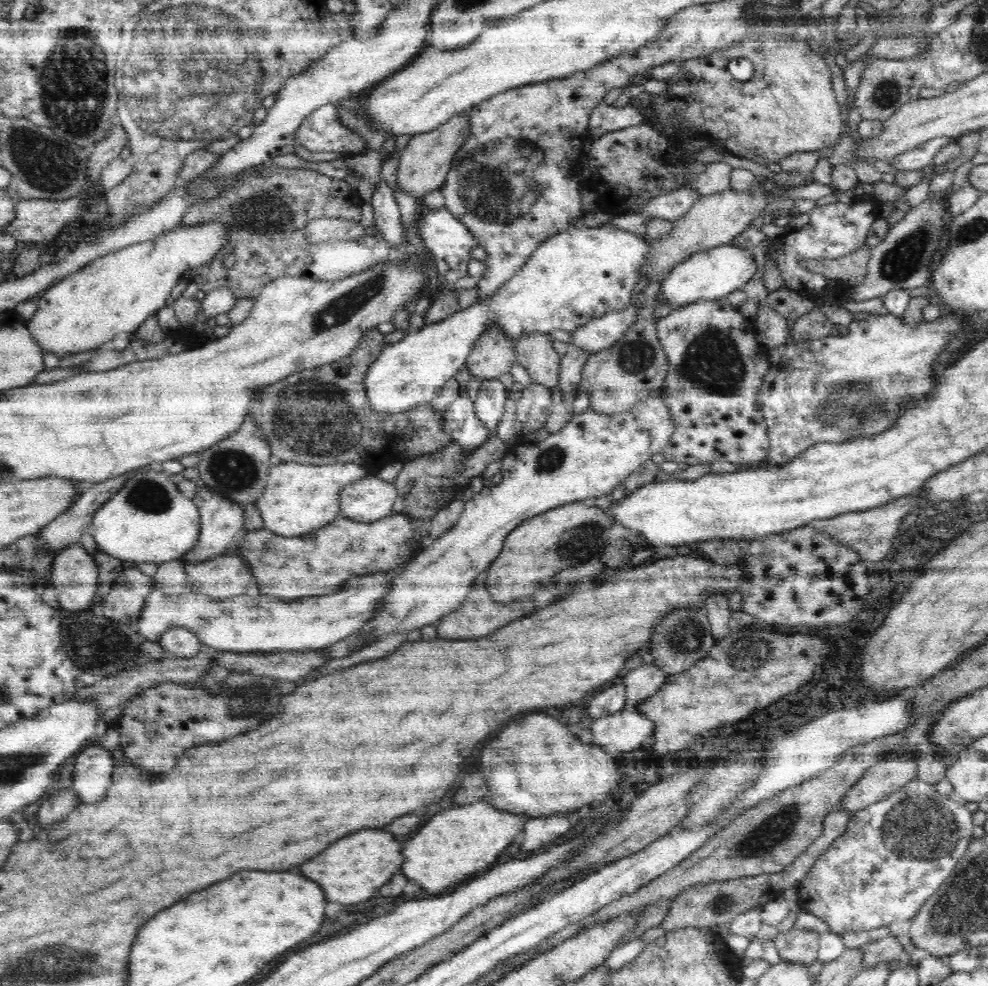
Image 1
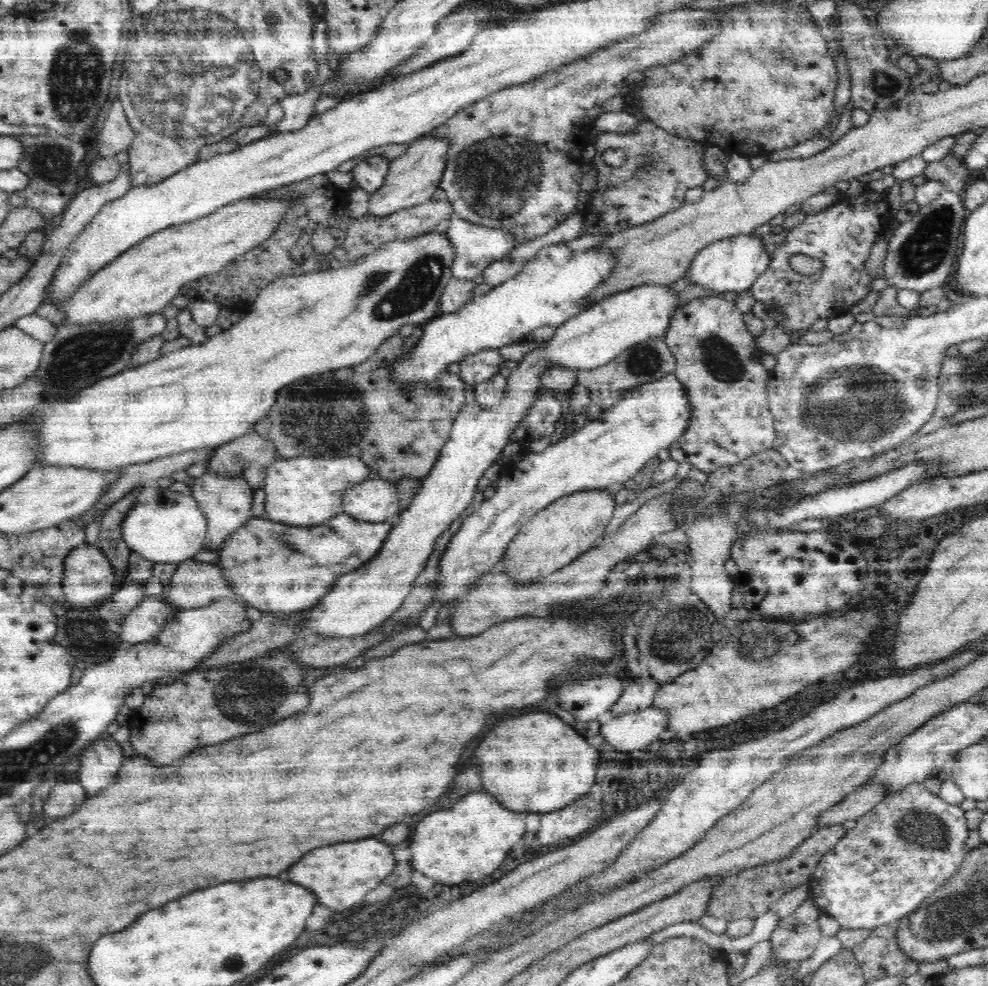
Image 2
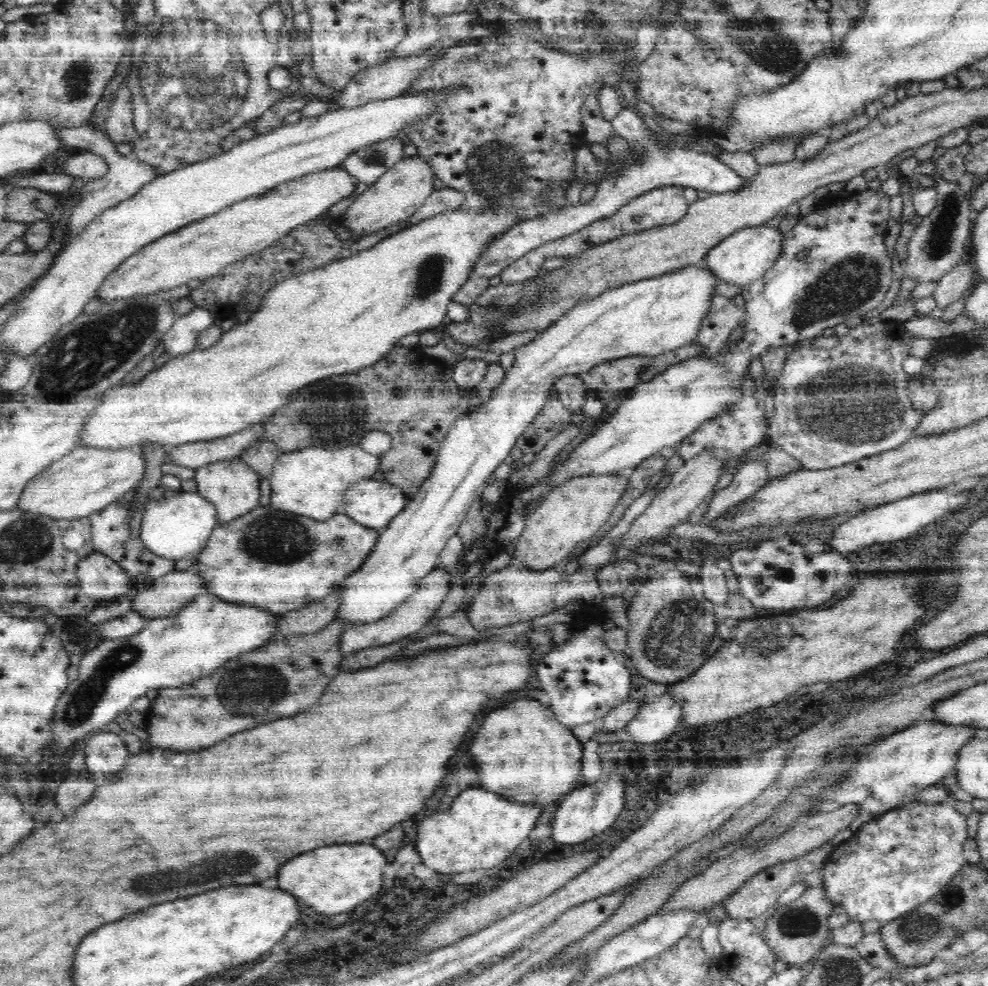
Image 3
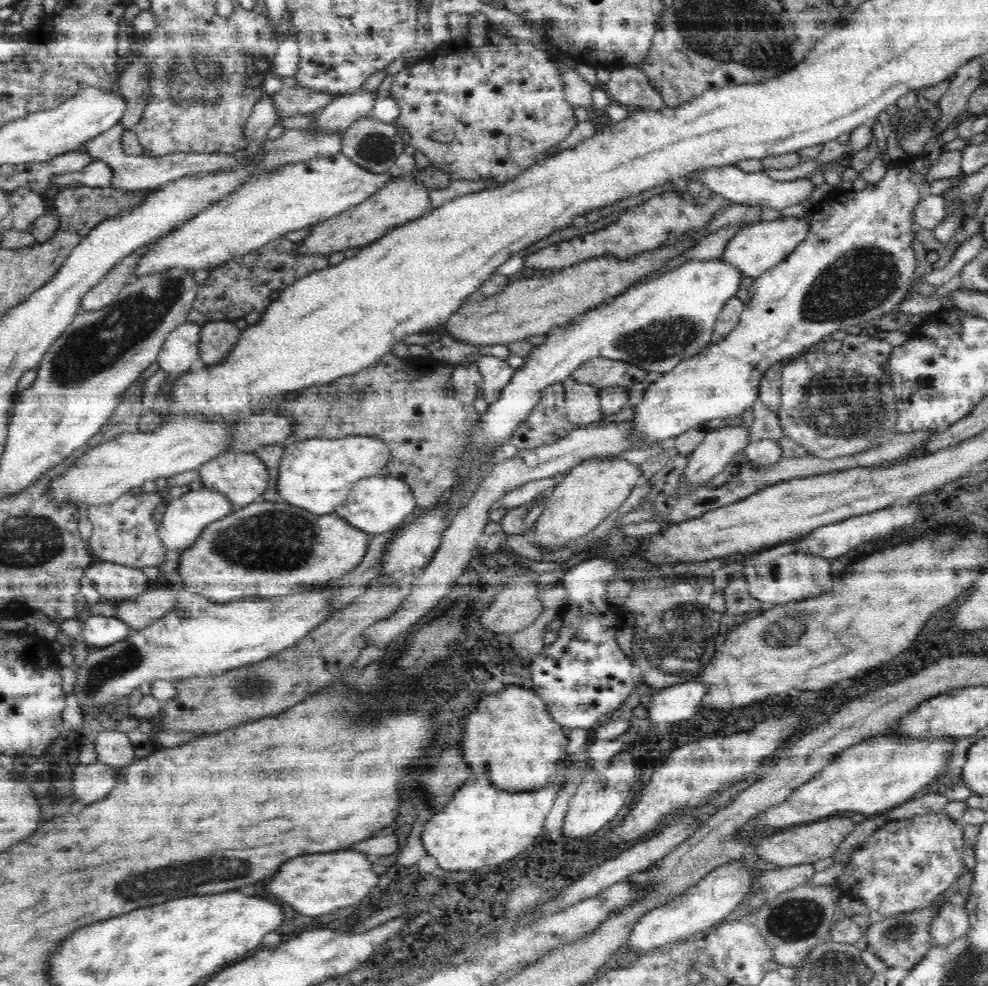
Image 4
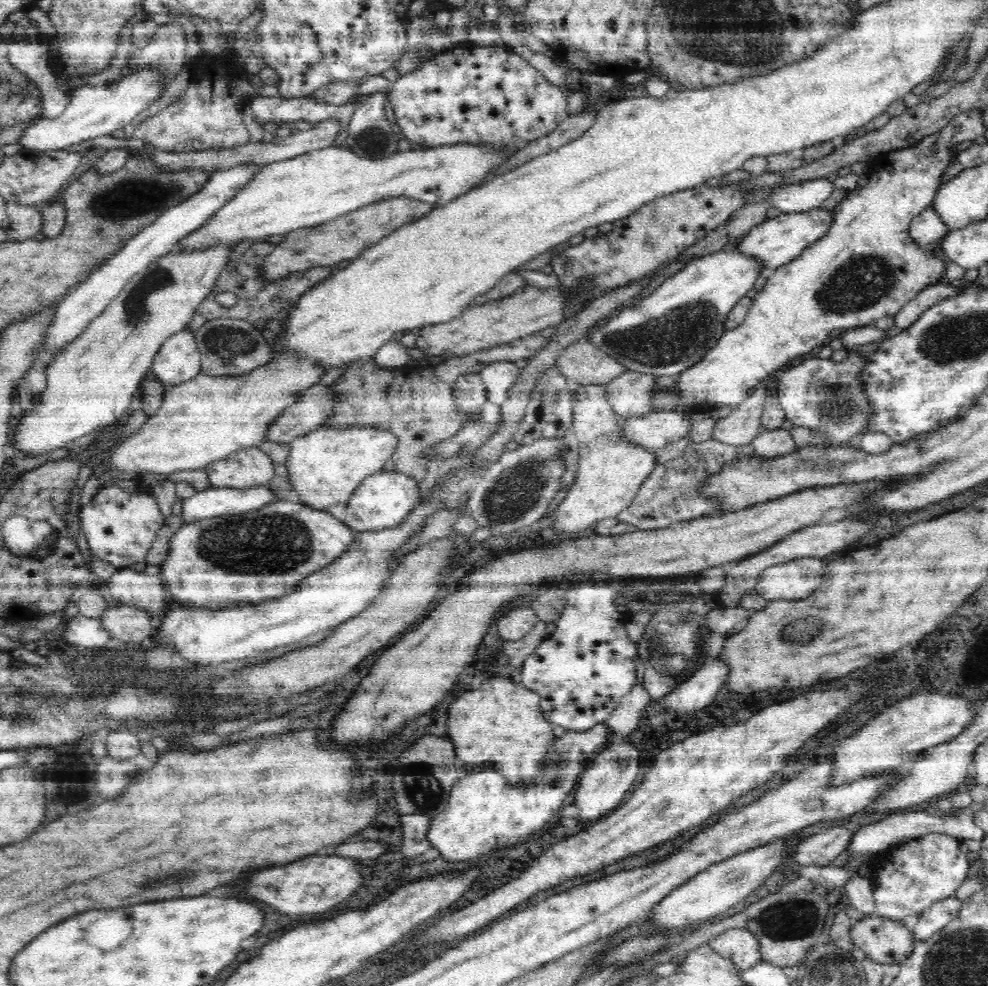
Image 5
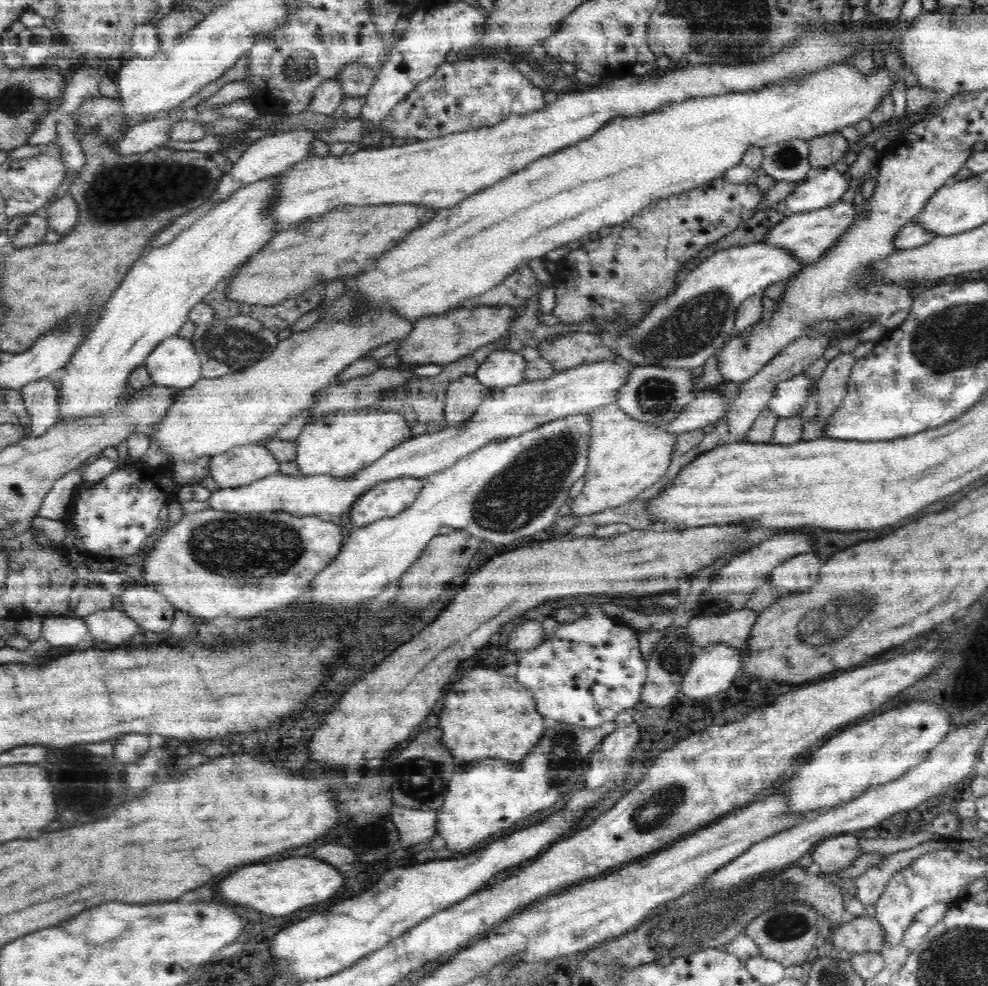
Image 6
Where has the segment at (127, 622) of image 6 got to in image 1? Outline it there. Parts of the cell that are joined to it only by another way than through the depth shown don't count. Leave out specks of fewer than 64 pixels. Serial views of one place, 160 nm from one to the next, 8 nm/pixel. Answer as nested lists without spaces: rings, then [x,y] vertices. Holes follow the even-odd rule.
[[[227,553],[198,564],[186,562],[184,570],[190,576],[189,590],[214,599],[260,595],[260,585],[256,584],[252,569],[248,569],[248,563],[240,554]]]

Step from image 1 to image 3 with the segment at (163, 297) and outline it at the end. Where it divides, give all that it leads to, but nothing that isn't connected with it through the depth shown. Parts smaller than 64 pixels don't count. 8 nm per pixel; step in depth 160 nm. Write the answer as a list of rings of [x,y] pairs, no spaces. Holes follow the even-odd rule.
[[[342,166],[308,174],[263,193],[238,201],[220,212],[191,222],[170,234],[143,246],[126,258],[104,279],[95,294],[104,303],[158,294],[190,280],[207,279],[249,254],[267,249],[275,240],[297,226],[313,221],[328,212],[330,206],[349,197],[356,188],[356,180]]]

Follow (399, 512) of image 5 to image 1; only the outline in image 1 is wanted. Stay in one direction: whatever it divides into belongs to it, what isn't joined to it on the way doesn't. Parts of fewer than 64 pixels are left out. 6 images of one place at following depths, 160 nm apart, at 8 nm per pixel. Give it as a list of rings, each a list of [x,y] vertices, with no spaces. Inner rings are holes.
[[[372,474],[346,485],[339,499],[342,516],[356,522],[374,522],[393,513],[397,488]]]

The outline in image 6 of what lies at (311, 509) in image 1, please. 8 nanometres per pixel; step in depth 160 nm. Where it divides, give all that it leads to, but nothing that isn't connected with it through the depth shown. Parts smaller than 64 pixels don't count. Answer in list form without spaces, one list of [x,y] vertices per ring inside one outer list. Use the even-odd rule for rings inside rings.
[[[370,408],[348,412],[332,412],[304,426],[295,441],[296,464],[304,476],[329,474],[334,478],[350,478],[382,458],[388,450],[410,439],[412,431],[401,414],[394,411],[370,411]]]

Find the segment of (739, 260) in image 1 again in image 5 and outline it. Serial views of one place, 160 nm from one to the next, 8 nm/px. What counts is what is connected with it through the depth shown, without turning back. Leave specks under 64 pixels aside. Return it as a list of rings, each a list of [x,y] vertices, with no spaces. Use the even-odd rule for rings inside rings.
[[[822,208],[810,209],[804,212],[781,213],[774,218],[767,218],[758,226],[744,233],[733,250],[740,254],[755,256],[761,260],[761,268],[767,272],[779,266],[788,264],[799,256],[803,250],[819,238],[822,238],[831,227],[833,211]]]

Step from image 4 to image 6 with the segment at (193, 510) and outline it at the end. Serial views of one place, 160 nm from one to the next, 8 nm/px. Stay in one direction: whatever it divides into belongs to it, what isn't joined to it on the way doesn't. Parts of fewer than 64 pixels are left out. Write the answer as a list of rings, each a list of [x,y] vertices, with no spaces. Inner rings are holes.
[[[618,356],[616,360],[590,362],[566,371],[556,371],[550,379],[544,381],[523,381],[484,398],[478,410],[467,421],[442,431],[408,439],[350,478],[334,478],[329,474],[294,477],[278,472],[241,487],[213,491],[208,498],[208,506],[216,511],[236,513],[280,511],[296,516],[316,516],[322,512],[342,514],[356,504],[358,497],[378,483],[400,477],[427,477],[450,468],[460,458],[490,442],[519,436],[558,418],[585,414],[600,406],[614,404],[618,390],[624,386],[628,374],[634,368],[636,365],[630,365]]]

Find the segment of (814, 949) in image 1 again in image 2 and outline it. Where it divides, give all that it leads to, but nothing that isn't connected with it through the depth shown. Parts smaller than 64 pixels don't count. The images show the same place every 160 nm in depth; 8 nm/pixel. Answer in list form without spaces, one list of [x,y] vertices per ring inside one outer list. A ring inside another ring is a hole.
[[[809,898],[802,905],[798,906],[796,913],[790,914],[783,920],[779,920],[769,940],[777,962],[783,963],[790,960],[802,961],[813,955],[816,945],[823,938],[820,925],[818,925],[818,918],[822,915],[814,900],[810,900]]]

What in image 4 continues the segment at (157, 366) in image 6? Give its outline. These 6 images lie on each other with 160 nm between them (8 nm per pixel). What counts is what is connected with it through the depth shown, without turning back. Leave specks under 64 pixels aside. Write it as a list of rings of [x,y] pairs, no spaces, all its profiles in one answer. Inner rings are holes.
[[[191,321],[183,322],[172,330],[157,358],[160,370],[175,376],[190,370],[192,362],[200,358],[200,332],[201,327]]]

